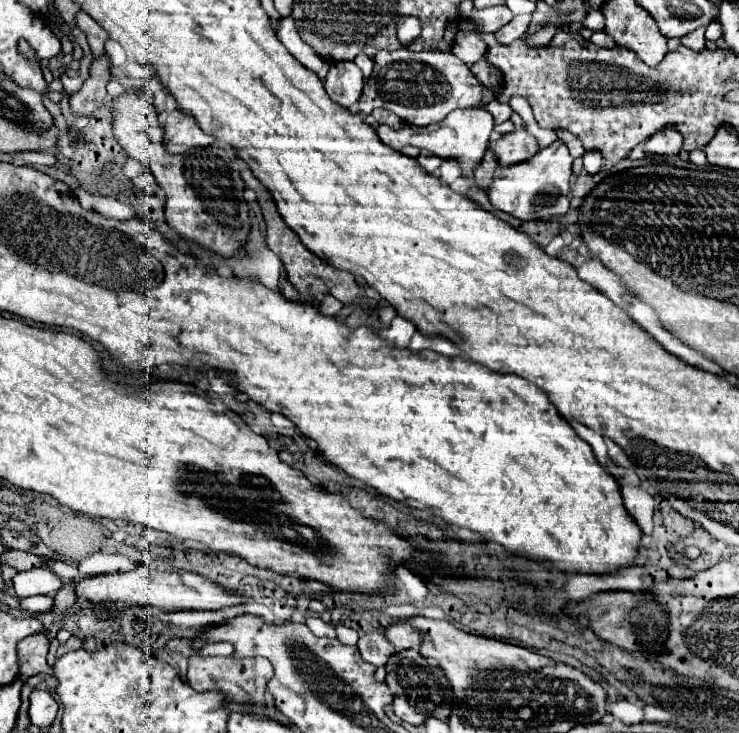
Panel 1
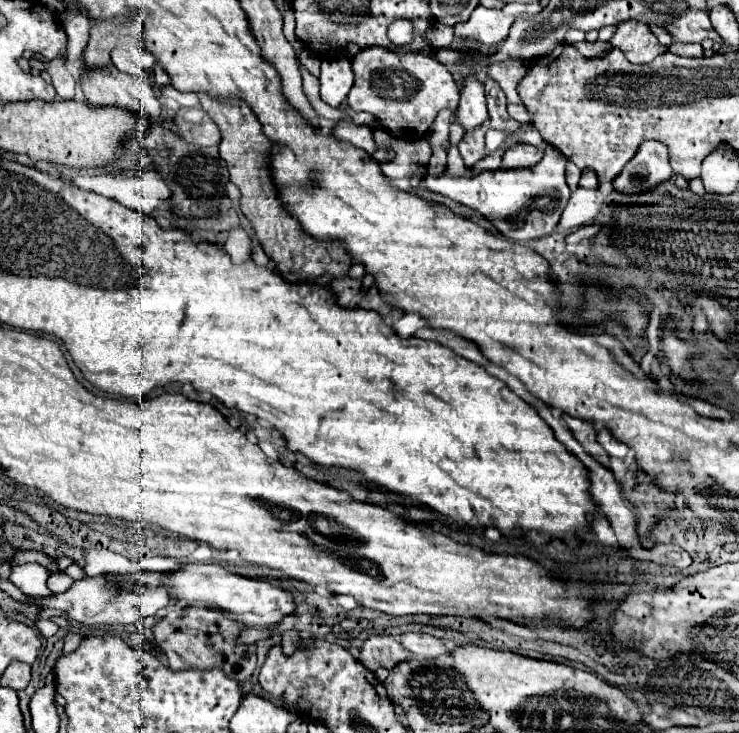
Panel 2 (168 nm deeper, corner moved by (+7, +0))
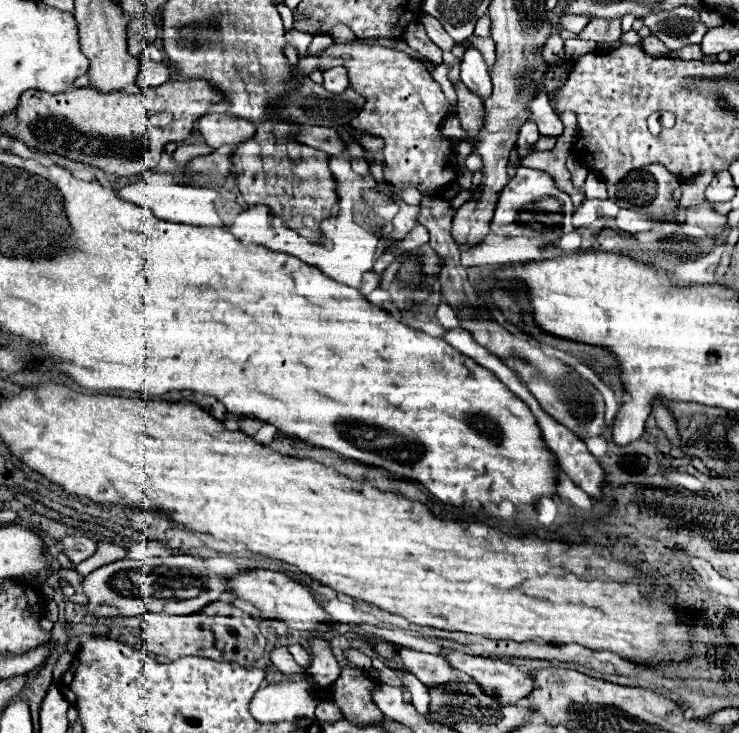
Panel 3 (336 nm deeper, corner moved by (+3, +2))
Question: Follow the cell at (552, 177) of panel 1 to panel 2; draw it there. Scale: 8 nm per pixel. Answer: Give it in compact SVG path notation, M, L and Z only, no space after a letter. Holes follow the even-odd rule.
M546 146L544 158L532 168L516 168L516 170L482 170L478 174L466 176L426 176L426 188L440 192L456 202L462 202L482 216L492 220L492 224L506 236L516 242L536 240L554 232L560 214L568 202L570 188L564 178L566 158L554 150L554 146Z

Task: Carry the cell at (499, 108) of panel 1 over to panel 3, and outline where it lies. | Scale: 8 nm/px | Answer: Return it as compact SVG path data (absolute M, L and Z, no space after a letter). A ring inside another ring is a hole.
M540 86L540 90L536 92L536 96L530 100L530 112L532 112L530 118L538 124L538 130L540 130L542 136L558 138L558 136L562 134L564 124L560 122L560 118L558 118L556 112L552 110L544 86Z

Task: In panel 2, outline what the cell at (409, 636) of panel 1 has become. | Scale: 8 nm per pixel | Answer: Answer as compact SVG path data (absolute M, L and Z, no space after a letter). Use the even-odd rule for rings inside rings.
M406 632L406 634L400 634L398 640L406 650L410 650L412 656L422 658L422 660L430 660L430 658L436 658L440 654L448 654L448 646L430 634Z

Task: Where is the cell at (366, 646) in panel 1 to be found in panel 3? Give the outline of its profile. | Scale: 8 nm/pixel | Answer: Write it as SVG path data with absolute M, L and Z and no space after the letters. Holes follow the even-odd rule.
M402 648L400 660L424 686L434 688L434 686L446 686L452 682L462 682L458 672L442 656L416 652L412 648Z

